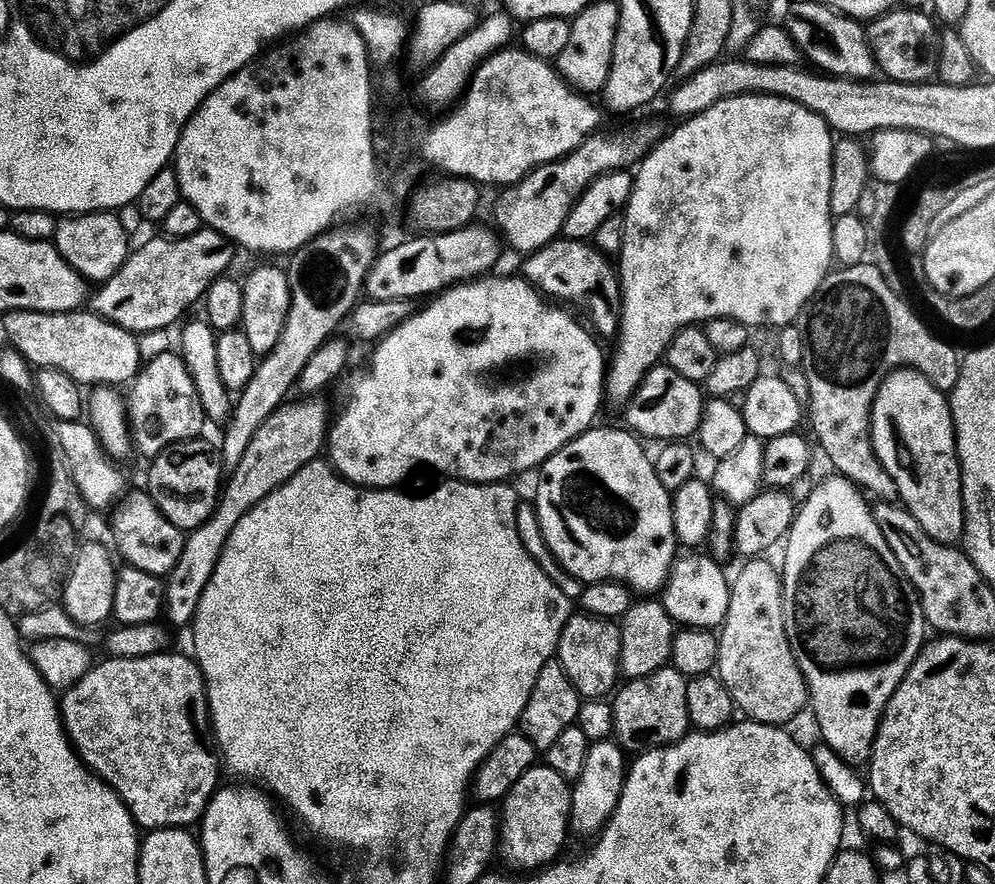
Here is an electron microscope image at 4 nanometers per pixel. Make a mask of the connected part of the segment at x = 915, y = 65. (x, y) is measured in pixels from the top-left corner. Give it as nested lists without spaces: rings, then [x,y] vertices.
[[[924,10],[900,11],[887,12],[867,25],[868,43],[876,56],[876,67],[887,79],[900,84],[929,83],[937,75],[937,21]]]

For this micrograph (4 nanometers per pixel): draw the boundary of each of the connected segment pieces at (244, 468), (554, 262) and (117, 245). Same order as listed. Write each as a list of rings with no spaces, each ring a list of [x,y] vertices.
[[[323,395],[310,396],[297,399],[297,404],[288,402],[281,406],[262,426],[262,430],[254,434],[254,442],[250,442],[246,458],[242,458],[238,470],[231,475],[216,513],[201,528],[187,533],[185,550],[178,564],[166,577],[164,608],[166,620],[167,616],[169,620],[167,623],[173,629],[187,629],[195,620],[202,594],[222,558],[230,534],[234,534],[234,526],[238,526],[238,522],[242,522],[244,515],[254,510],[258,502],[262,502],[270,494],[274,494],[274,490],[294,478],[298,470],[302,470],[312,460],[321,459],[330,431],[328,404],[324,399]]]
[[[557,238],[542,250],[531,253],[525,260],[528,261],[524,264],[522,276],[533,288],[553,301],[569,300],[577,304],[588,315],[587,323],[597,337],[605,341],[617,339],[622,308],[620,278],[617,265],[599,248],[588,242]]]
[[[115,211],[72,214],[57,223],[54,246],[64,261],[89,282],[109,280],[128,261],[128,232],[116,216]]]

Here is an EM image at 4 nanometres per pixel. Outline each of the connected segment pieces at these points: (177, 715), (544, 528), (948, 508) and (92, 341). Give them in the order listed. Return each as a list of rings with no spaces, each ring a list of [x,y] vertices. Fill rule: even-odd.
[[[169,650],[161,652],[159,656],[147,656],[146,658],[104,658],[104,661],[97,663],[78,682],[75,688],[69,688],[62,696],[62,719],[64,721],[64,731],[68,733],[72,747],[80,759],[104,781],[127,804],[130,814],[137,825],[144,830],[159,830],[161,828],[183,828],[187,829],[188,824],[192,824],[203,817],[212,797],[216,795],[221,787],[220,772],[222,773],[222,760],[210,739],[210,713],[208,711],[208,687],[204,685],[204,674],[200,671],[199,664],[191,655],[175,656],[175,651]]]
[[[593,426],[588,431],[583,432],[577,440],[571,440],[558,454],[551,456],[542,466],[544,477],[540,480],[540,485],[536,488],[536,520],[540,523],[540,532],[544,535],[544,540],[548,543],[548,548],[552,551],[552,556],[573,576],[576,580],[581,580],[581,585],[607,584],[609,582],[619,582],[627,586],[633,593],[656,594],[663,589],[668,582],[668,575],[672,572],[672,566],[678,559],[678,543],[675,532],[675,520],[672,513],[673,493],[668,492],[658,480],[656,466],[653,457],[644,453],[645,445],[631,431],[620,428],[600,428]]]
[[[908,368],[889,372],[883,377],[872,407],[872,445],[882,466],[890,474],[890,478],[894,478],[894,486],[898,486],[899,503],[907,508],[918,526],[922,526],[922,530],[926,530],[926,534],[934,542],[949,546],[959,545],[964,539],[966,514],[960,459],[956,449],[956,427],[949,397],[932,385],[921,372]]]
[[[91,310],[74,312],[9,312],[3,317],[2,327],[8,335],[7,343],[19,352],[33,369],[49,368],[62,374],[70,374],[81,386],[124,386],[131,385],[142,367],[140,344],[133,333],[114,326]]]

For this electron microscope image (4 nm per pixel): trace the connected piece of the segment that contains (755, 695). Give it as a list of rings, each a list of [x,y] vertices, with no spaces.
[[[752,558],[731,581],[732,597],[730,610],[724,619],[723,628],[719,629],[720,659],[718,675],[720,681],[730,690],[736,700],[736,707],[744,712],[749,721],[757,724],[775,724],[788,726],[788,723],[807,709],[810,704],[808,683],[792,653],[788,635],[784,629],[784,586],[781,573],[771,568],[764,558]]]

